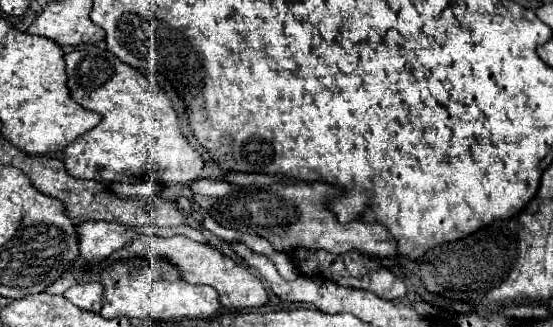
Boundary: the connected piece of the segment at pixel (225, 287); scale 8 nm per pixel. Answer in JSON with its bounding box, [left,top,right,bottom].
[107,236,269,310]

